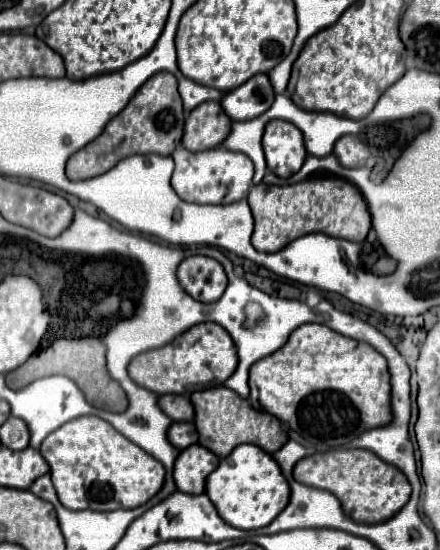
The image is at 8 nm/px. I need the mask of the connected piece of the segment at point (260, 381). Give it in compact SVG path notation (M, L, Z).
M304 323L292 331L288 343L276 353L256 361L250 367L250 403L298 431L310 443L324 443L332 449L346 447L368 429L384 427L392 421L390 373L386 359L368 343L344 337L326 325Z

